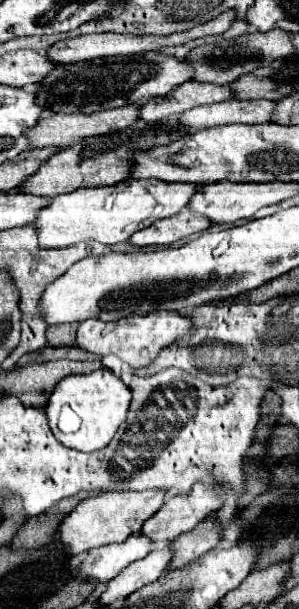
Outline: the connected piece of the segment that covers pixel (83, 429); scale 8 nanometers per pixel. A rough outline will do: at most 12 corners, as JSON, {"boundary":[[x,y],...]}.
{"boundary":[[110,370],[66,376],[48,396],[62,446],[104,448],[132,394]]}

